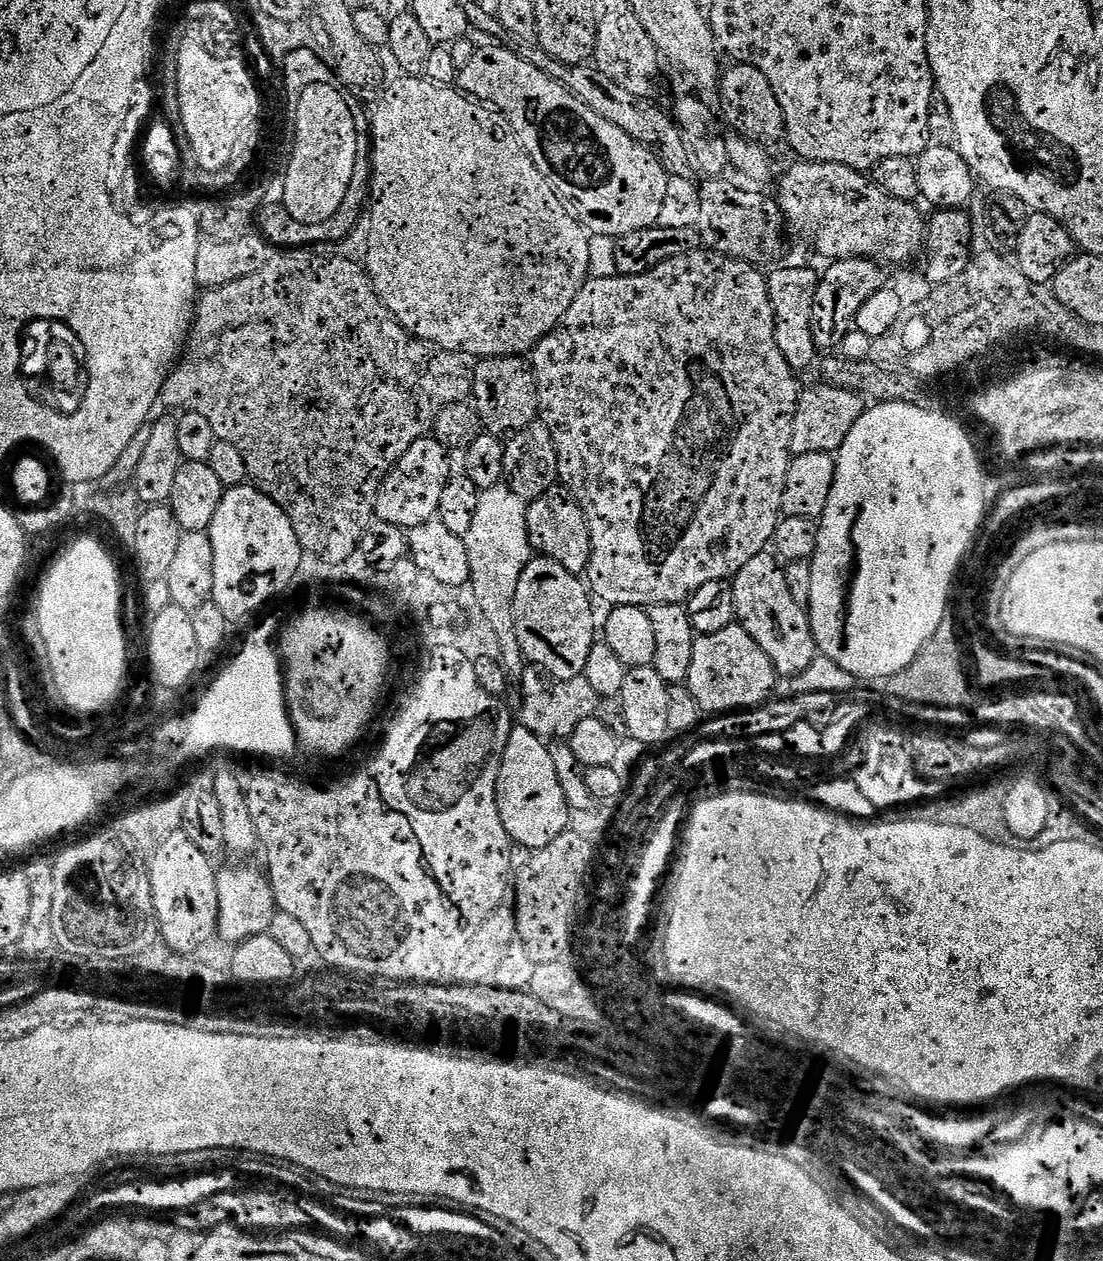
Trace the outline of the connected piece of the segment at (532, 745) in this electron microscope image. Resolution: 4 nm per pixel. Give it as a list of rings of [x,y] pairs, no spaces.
[[[523,726],[513,727],[502,754],[502,766],[496,787],[498,814],[513,845],[527,850],[544,848],[570,828],[570,809],[558,780],[548,744]]]

